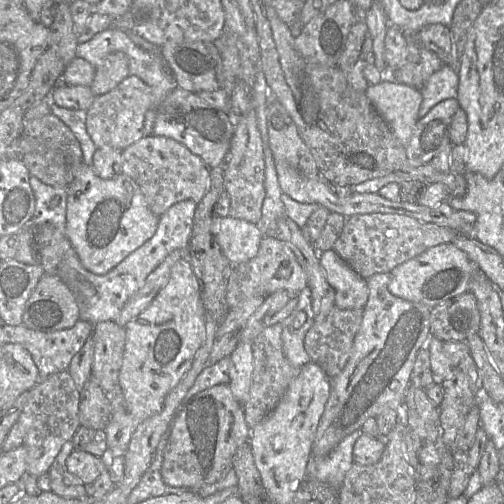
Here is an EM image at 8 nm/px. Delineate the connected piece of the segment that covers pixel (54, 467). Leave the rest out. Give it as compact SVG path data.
M71 441L62 446L48 471L48 476L52 492L64 498L81 499L89 495L91 486L85 485L67 468L66 459L74 449Z

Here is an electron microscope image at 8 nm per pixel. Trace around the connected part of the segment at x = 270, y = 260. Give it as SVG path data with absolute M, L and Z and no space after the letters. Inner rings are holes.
M264 236L258 254L248 262L234 265L227 286L226 300L229 308L249 297L268 297L279 290L299 294L308 286L307 276L288 244L277 237Z

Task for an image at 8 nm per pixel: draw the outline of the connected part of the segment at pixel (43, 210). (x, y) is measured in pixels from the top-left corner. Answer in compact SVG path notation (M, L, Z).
M30 176L30 185L34 193L35 208L31 218L31 227L42 223L53 224L61 233L66 232L66 188L47 185L35 176Z

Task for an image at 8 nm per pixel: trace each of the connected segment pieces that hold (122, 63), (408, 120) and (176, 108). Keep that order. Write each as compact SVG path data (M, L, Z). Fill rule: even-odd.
M122 52L110 54L102 65L95 67L95 76L89 86L96 96L106 94L115 89L129 76L129 61Z
M384 78L379 84L368 86L366 95L396 138L406 147L419 120L418 112L423 100L420 90Z
M176 87L156 110L154 136L163 136L183 144L210 168L224 164L234 135L233 118L227 110L218 110L205 103L197 94Z

